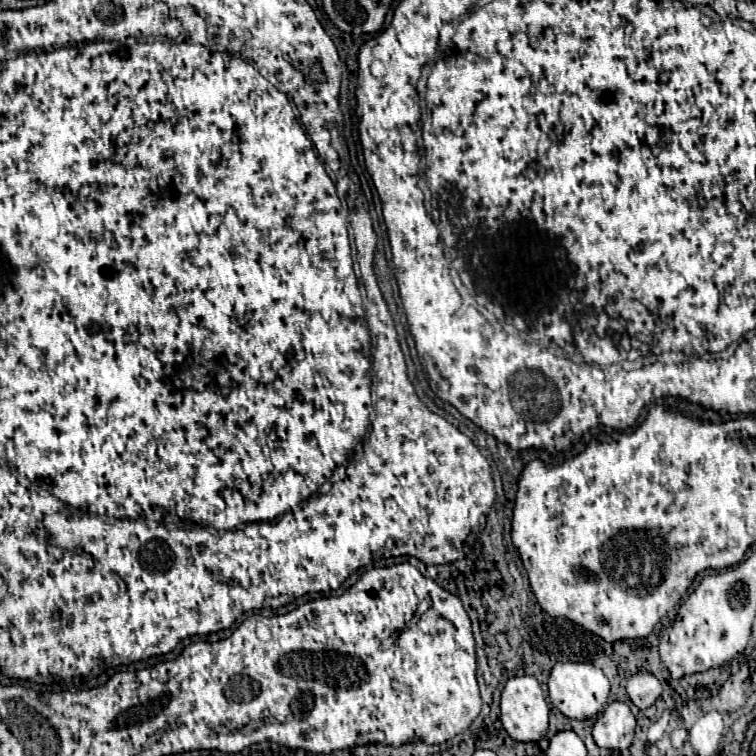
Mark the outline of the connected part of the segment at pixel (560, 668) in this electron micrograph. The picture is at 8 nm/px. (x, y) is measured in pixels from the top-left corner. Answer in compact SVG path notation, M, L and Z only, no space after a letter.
M559 662L553 666L549 676L549 698L551 704L567 718L575 720L587 720L597 716L605 706L609 698L609 680L603 674L603 670L595 668L593 664L583 662Z

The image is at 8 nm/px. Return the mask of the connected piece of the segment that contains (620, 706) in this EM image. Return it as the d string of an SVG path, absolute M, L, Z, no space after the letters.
M611 702L593 726L593 738L599 748L627 750L635 736L635 716L625 702Z

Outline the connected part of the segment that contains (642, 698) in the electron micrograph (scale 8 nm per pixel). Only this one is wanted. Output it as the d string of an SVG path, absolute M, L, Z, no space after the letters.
M649 672L635 674L627 682L627 694L629 694L631 702L639 710L645 710L645 708L653 706L659 700L661 690L663 690L661 688L661 682L653 674L649 674Z

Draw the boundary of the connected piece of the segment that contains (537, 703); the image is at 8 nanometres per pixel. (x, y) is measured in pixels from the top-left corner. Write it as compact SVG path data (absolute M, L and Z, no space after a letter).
M515 676L507 680L501 692L501 722L507 734L517 742L537 742L547 734L549 706L539 682L533 676Z

